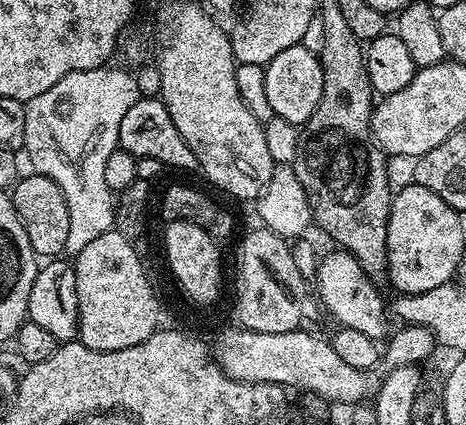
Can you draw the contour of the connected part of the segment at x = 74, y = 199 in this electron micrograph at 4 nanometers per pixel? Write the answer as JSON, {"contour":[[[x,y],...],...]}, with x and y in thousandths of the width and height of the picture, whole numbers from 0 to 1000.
{"contour":[[[221,158],[215,162],[191,162],[189,167],[155,167],[146,176],[137,176],[137,186],[129,186],[129,195],[120,195],[114,205],[103,205],[103,214],[94,214],[94,224],[77,224],[67,238],[54,240],[56,268],[52,271],[52,360],[64,367],[71,405],[92,407],[103,421],[112,421],[120,431],[120,440],[129,440],[129,449],[137,449],[137,468],[146,468],[146,572],[142,574],[142,595],[165,600],[172,591],[180,591],[180,581],[189,581],[189,572],[197,572],[197,562],[215,562],[215,553],[238,546],[245,539],[245,487],[249,480],[247,456],[232,440],[232,431],[223,424],[223,384],[232,374],[232,365],[240,365],[240,355],[253,348],[253,320],[258,318],[258,289],[266,282],[266,271],[275,271],[275,259],[300,235],[300,216],[296,219],[296,191],[279,172],[268,172],[262,162],[236,162],[238,158]]]}

